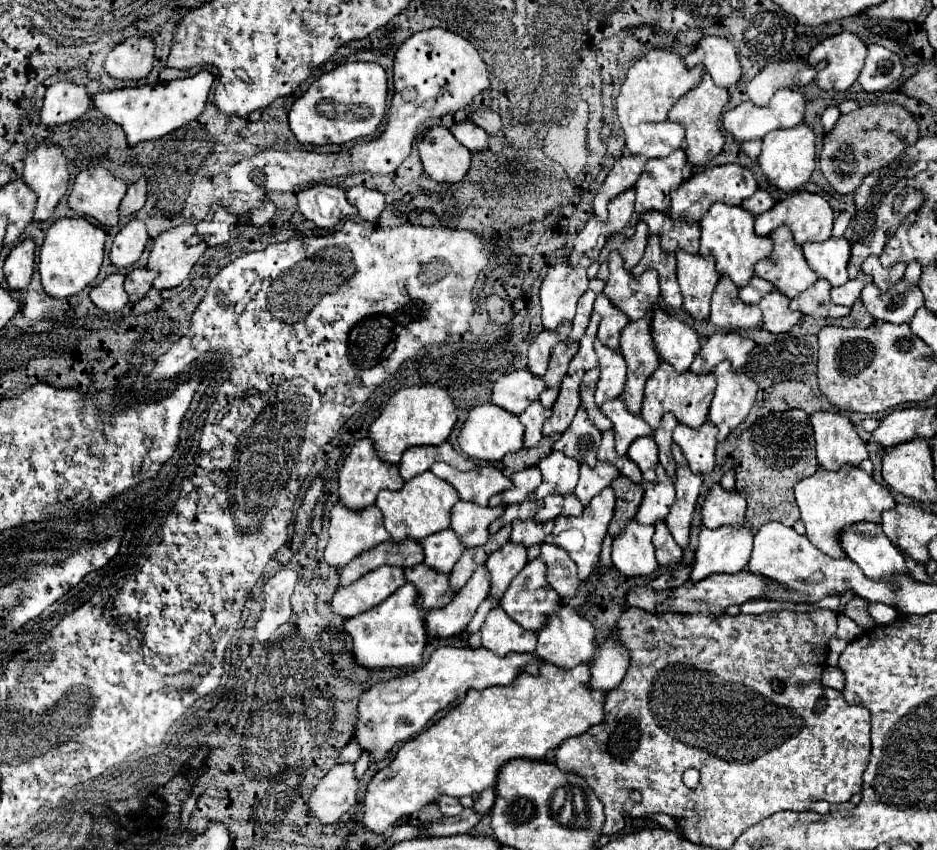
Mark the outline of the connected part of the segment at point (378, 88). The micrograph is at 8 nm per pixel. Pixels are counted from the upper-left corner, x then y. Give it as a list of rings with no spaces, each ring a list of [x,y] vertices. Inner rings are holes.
[[[345,63],[323,73],[291,107],[289,125],[299,143],[349,143],[371,137],[387,113],[387,73],[377,63]]]

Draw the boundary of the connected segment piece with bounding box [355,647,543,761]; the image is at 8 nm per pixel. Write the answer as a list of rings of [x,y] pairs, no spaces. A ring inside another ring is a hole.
[[[439,647],[423,667],[393,681],[373,685],[373,689],[361,697],[355,739],[365,751],[371,751],[373,761],[381,761],[395,743],[415,737],[437,711],[451,705],[459,695],[465,695],[469,689],[481,691],[491,685],[511,685],[523,671],[537,675],[541,663],[541,657],[535,653],[509,653],[505,657],[497,657],[485,647]]]

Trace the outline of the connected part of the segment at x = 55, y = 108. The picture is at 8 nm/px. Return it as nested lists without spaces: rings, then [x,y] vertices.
[[[55,83],[45,91],[43,107],[41,107],[41,123],[55,127],[69,121],[79,119],[91,105],[91,97],[85,87],[75,83]]]

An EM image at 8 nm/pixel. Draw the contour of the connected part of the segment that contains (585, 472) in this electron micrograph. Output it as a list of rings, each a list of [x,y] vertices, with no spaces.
[[[597,461],[595,469],[581,465],[581,475],[579,475],[579,483],[575,489],[575,497],[583,505],[589,505],[589,501],[597,493],[601,493],[605,487],[609,487],[617,477],[619,477],[619,473],[617,473],[617,469],[613,469],[613,465],[603,465],[601,461]]]

